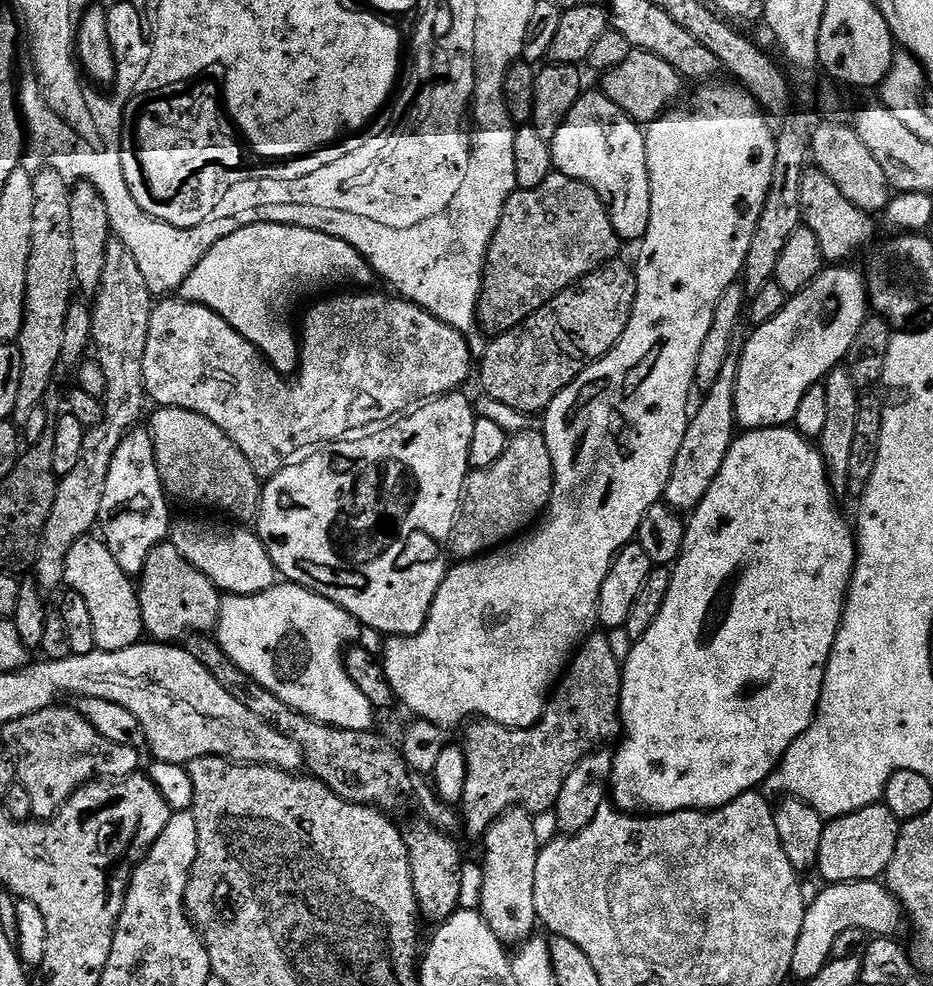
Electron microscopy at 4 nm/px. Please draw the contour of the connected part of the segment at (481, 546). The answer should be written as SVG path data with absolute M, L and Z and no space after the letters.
M526 431L512 440L493 464L473 471L464 486L464 495L450 537L451 555L461 561L471 560L501 547L517 534L531 529L541 519L552 499L552 459L543 431Z

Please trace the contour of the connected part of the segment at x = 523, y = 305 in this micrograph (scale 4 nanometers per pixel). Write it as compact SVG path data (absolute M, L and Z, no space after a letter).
M553 174L546 178L546 182L542 182L542 186L534 186L534 190L517 190L508 197L502 210L502 218L498 222L496 232L492 236L492 242L488 247L488 258L484 262L484 285L480 288L480 307L478 309L478 324L481 329L484 328L491 334L499 334L508 332L514 326L518 326L526 318L530 318L530 314L534 314L538 310L542 310L542 306L546 306L558 293L566 290L571 284L577 284L582 278L586 278L586 274L596 272L606 263L617 259L616 251L622 244L621 237L617 236L614 226L612 225L612 217L609 216L607 207L598 193L592 189L589 184L584 184L580 180L575 180L569 176Z

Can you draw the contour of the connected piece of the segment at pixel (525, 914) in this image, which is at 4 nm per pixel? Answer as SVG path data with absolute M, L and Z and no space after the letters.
M512 808L497 818L482 837L484 843L484 881L480 884L480 905L478 911L490 930L505 946L517 945L533 935L532 927L537 927L536 907L534 906L534 870L538 866L538 854L542 845L534 832L534 816L526 808Z

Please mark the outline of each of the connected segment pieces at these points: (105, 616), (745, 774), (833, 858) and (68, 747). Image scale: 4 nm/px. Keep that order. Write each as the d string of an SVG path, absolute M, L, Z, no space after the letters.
M89 534L74 544L70 556L101 556L98 566L102 576L84 576L78 584L84 600L90 606L92 623L97 628L94 632L95 646L101 652L128 649L131 644L141 641L144 636L144 618L141 614L135 585L128 583L128 575L121 569L114 555L101 537Z
M781 426L779 428L754 428L744 430L733 439L730 450L726 454L726 458L722 462L722 470L718 474L718 478L714 478L714 482L710 486L710 490L706 494L706 498L702 498L702 502L691 513L690 519L687 521L684 529L684 551L680 553L679 560L675 561L674 567L671 569L672 581L670 582L670 590L666 594L666 602L662 606L662 610L658 614L658 618L654 618L654 622L650 626L650 630L646 630L646 634L641 640L635 641L631 645L632 649L628 652L628 660L623 661L622 675L620 678L620 710L619 719L624 720L624 741L620 744L620 749L615 749L613 762L613 772L610 781L610 796L614 801L615 807L621 812L629 814L639 813L639 808L645 808L643 811L648 814L663 814L666 812L695 812L697 810L711 810L720 808L723 804L729 804L734 798L738 798L744 792L751 792L759 789L761 785L767 781L768 777L775 773L780 759L784 757L786 750L792 745L793 741L804 733L812 724L813 718L816 716L816 708L820 704L820 691L824 685L824 668L822 660L816 657L816 643L819 640L831 642L836 638L836 631L840 629L840 618L844 614L844 606L846 597L850 587L852 574L856 566L856 553L858 545L853 529L848 528L848 524L844 521L842 513L836 509L837 501L832 494L832 487L828 485L828 469L824 467L824 459L820 457L820 449L809 437L801 436L792 426Z
M883 803L871 804L854 814L837 816L825 823L822 846L816 859L818 873L828 884L849 884L855 880L879 881L887 873L901 840L902 828L897 813Z
M60 706L43 708L41 712L15 720L2 729L11 759L16 765L19 787L30 794L32 816L47 822L60 807L83 786L97 778L123 778L137 771L140 756L132 746L115 744L111 738L98 734L94 726L79 722L77 715Z

